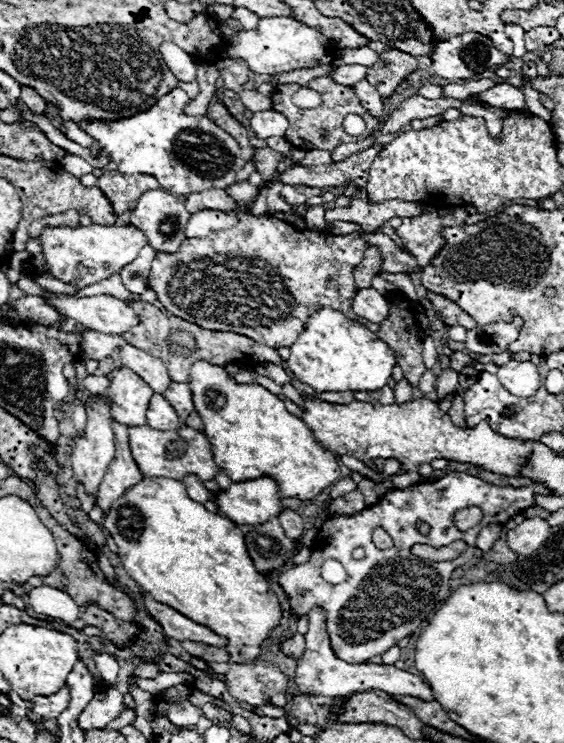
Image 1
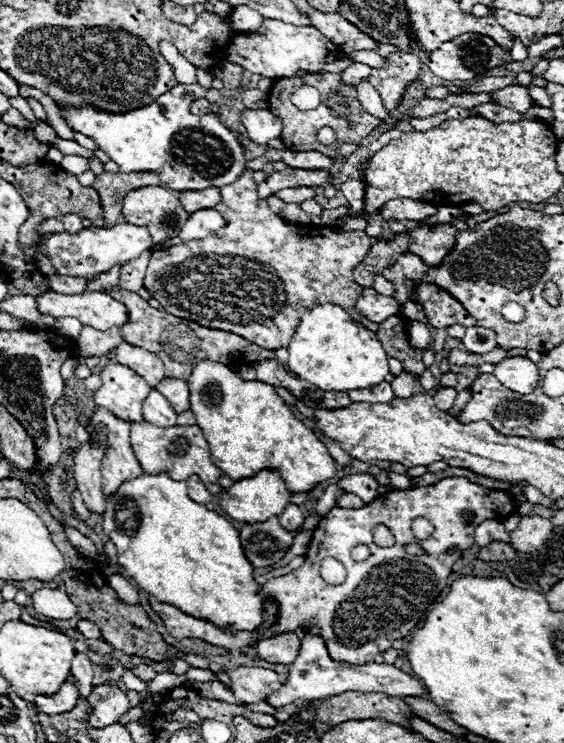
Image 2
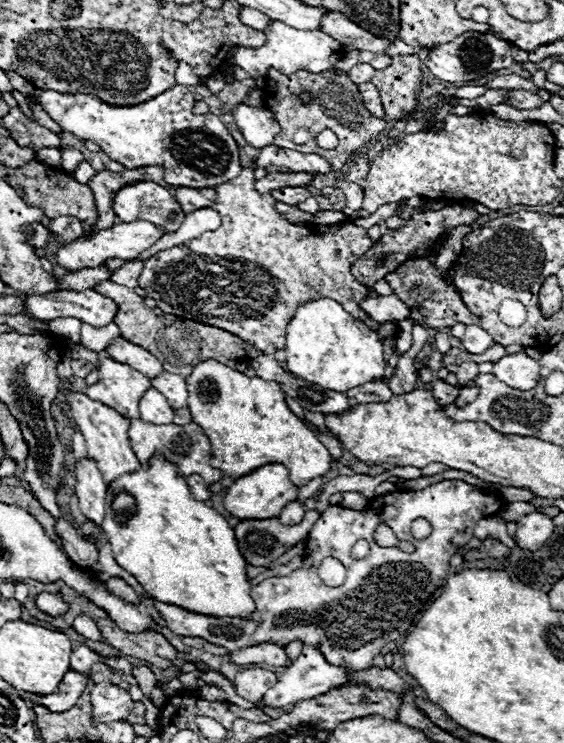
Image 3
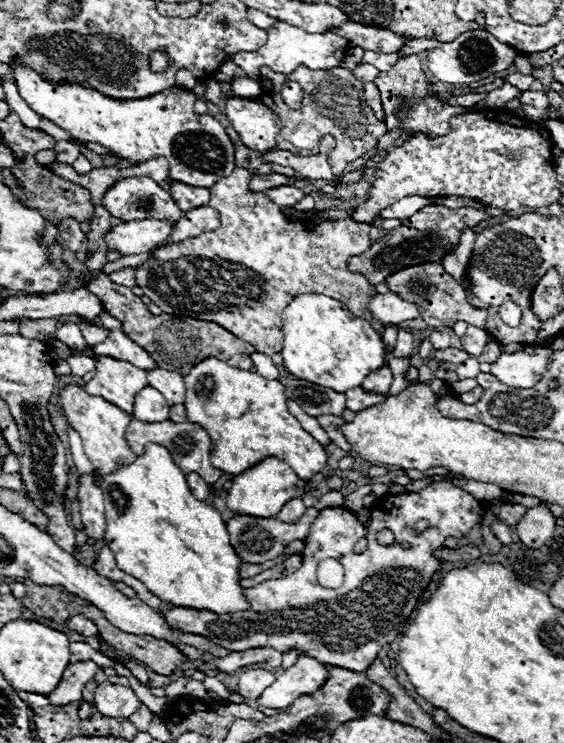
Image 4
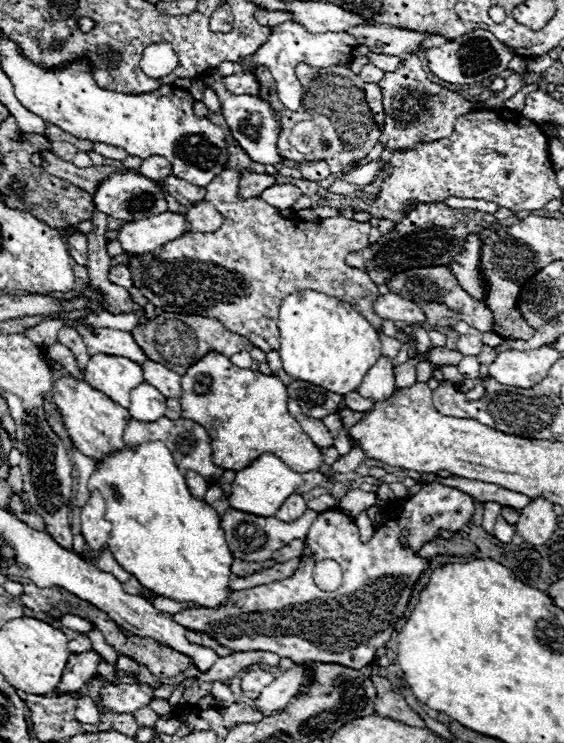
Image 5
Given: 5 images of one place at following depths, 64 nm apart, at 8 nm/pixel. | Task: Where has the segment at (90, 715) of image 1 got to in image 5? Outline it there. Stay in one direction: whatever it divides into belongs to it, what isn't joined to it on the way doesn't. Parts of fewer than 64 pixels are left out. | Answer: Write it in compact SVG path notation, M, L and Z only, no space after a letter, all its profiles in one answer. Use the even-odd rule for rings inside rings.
M118 684L118 686L104 686L100 690L102 696L102 706L106 706L112 712L126 712L132 714L138 708L144 708L150 704L150 700L154 698L154 688L148 684Z

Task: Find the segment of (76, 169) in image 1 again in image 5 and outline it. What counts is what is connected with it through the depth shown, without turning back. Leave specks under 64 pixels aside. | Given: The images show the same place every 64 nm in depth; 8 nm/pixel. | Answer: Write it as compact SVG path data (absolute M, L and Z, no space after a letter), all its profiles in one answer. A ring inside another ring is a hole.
M50 140L50 144L52 144L52 154L54 156L58 156L60 160L68 160L68 162L72 162L72 158L76 156L76 146L74 144L70 144L70 142L52 142Z

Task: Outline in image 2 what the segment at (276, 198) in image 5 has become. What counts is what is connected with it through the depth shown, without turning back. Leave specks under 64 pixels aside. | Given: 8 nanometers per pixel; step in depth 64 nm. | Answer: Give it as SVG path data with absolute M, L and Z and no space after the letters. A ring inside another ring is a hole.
M282 188L280 192L276 192L276 196L290 204L302 204L304 200L314 198L316 192L312 188Z

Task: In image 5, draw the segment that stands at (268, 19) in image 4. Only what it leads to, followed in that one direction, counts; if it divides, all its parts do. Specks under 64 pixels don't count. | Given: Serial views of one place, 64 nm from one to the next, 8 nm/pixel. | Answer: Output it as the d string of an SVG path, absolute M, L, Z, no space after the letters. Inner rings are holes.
M260 10L256 12L256 20L264 26L276 26L276 24L282 24L286 20L292 20L292 14L290 12L268 12L268 10Z

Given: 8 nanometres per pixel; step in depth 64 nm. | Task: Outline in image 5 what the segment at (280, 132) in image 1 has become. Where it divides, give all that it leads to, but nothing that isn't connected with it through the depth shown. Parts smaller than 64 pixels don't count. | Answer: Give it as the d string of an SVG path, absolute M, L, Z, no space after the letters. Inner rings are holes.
M212 70L212 72L206 72L206 76L200 78L208 88L212 88L218 98L220 98L220 104L222 104L222 116L226 120L226 126L230 128L234 140L242 146L242 150L258 164L282 164L286 168L298 168L296 162L292 160L286 160L280 156L278 152L278 134L280 134L280 122L278 122L278 116L276 112L270 108L268 102L264 102L260 96L248 96L248 94L232 94L228 92L222 82L220 82L220 76ZM252 114L260 114L260 126L252 126L250 124L250 116Z

